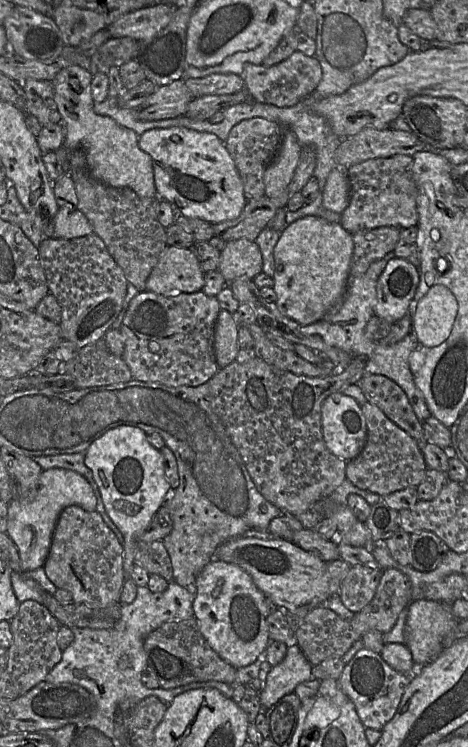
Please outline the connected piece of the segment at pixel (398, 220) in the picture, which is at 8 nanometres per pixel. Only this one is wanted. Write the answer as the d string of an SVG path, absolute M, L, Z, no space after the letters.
M397 154L387 158L368 159L347 169L350 199L341 215L341 224L353 234L379 227L410 228L418 224L418 189L413 175L413 157Z

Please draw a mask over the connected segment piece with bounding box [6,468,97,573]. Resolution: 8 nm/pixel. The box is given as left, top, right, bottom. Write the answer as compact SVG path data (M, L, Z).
M61 468L43 470L38 479L33 499L12 500L8 503L6 533L17 547L21 572L43 567L48 556L53 532L60 513L68 506L77 505L88 512L96 511L97 499L88 481L80 474Z

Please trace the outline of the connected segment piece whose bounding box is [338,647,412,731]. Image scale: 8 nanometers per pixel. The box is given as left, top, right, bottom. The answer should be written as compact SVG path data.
M363 647L346 664L338 682L353 701L363 725L368 729L382 731L396 715L411 679L412 677L393 669L381 654Z

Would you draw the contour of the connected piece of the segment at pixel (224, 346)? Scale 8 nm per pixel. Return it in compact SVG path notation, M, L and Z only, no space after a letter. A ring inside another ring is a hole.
M221 309L214 329L214 353L220 368L236 360L240 349L238 344L238 327L240 323L235 314Z

